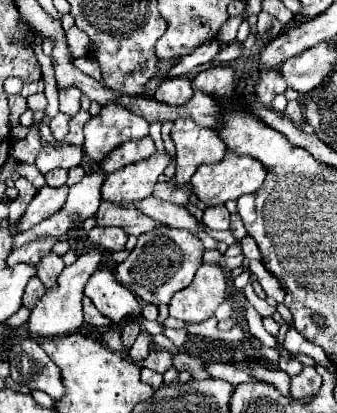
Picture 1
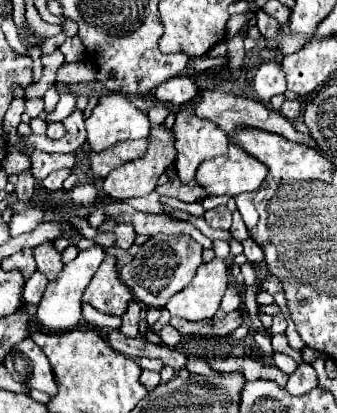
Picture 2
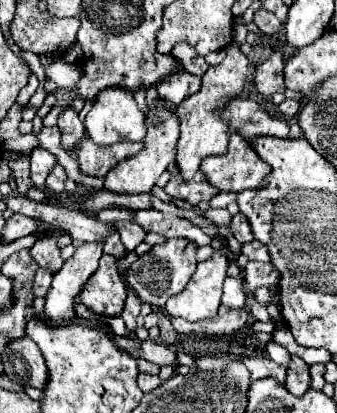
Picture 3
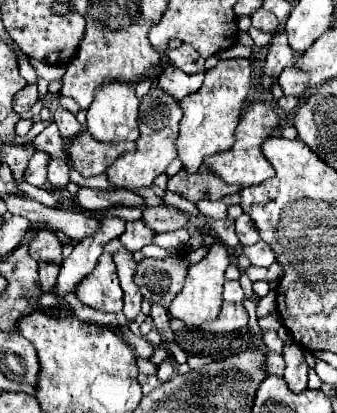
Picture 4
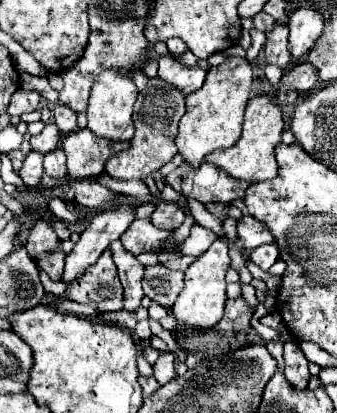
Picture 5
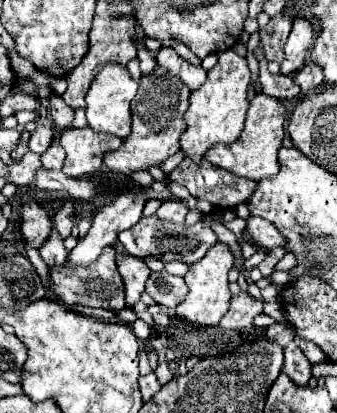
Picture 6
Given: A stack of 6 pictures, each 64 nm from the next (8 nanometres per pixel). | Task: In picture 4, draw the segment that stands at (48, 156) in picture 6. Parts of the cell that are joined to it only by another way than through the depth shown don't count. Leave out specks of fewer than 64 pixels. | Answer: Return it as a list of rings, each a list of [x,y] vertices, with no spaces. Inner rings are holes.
[[[50,158],[50,162],[48,162],[48,182],[56,188],[64,188],[70,182],[68,164],[64,164],[64,160]]]

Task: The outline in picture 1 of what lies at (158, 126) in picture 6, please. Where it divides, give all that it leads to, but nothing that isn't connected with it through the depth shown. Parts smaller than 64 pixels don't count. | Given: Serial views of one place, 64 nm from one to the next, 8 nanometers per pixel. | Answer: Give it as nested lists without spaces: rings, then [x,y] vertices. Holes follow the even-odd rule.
[[[166,150],[154,152],[150,158],[128,164],[106,176],[102,184],[102,198],[114,204],[132,204],[144,200],[152,194],[158,176],[170,164],[170,154]]]

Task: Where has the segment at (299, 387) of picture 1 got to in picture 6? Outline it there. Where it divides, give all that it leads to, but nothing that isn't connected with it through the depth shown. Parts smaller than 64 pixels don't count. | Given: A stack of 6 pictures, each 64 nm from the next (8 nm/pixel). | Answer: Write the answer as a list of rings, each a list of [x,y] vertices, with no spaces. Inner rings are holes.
[[[290,342],[284,348],[284,356],[286,356],[286,364],[284,364],[284,372],[300,386],[306,386],[308,380],[312,378],[312,364],[308,362],[308,358],[304,356],[304,352],[298,348],[296,342]]]

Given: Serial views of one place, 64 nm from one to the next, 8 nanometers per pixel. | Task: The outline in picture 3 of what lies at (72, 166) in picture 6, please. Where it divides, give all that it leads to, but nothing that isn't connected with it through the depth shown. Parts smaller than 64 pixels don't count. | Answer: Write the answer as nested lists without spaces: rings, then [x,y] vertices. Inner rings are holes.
[[[84,136],[76,146],[78,166],[86,176],[106,176],[120,160],[142,150],[142,142],[118,142],[112,146],[98,146]]]

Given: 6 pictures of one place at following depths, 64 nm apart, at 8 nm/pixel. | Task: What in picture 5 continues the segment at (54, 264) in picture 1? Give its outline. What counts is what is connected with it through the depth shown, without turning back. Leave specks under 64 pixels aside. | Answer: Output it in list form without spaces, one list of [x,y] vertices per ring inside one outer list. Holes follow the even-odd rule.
[[[34,218],[34,224],[30,228],[30,236],[28,236],[28,242],[26,242],[30,256],[38,256],[40,252],[52,250],[58,244],[60,244],[60,240],[58,240],[56,232],[52,230],[50,222],[44,220],[44,218]]]

